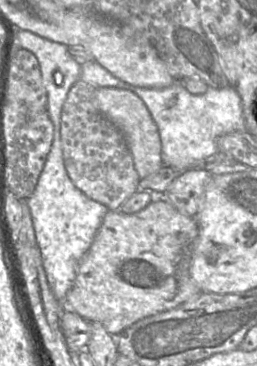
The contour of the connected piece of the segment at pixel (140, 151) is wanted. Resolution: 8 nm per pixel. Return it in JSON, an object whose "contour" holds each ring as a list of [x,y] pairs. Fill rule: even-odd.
{"contour":[[[114,87],[97,88],[95,100],[96,108],[110,119],[124,135],[139,178],[144,179],[157,172],[164,165],[161,140],[157,125],[144,101],[130,90]]]}

